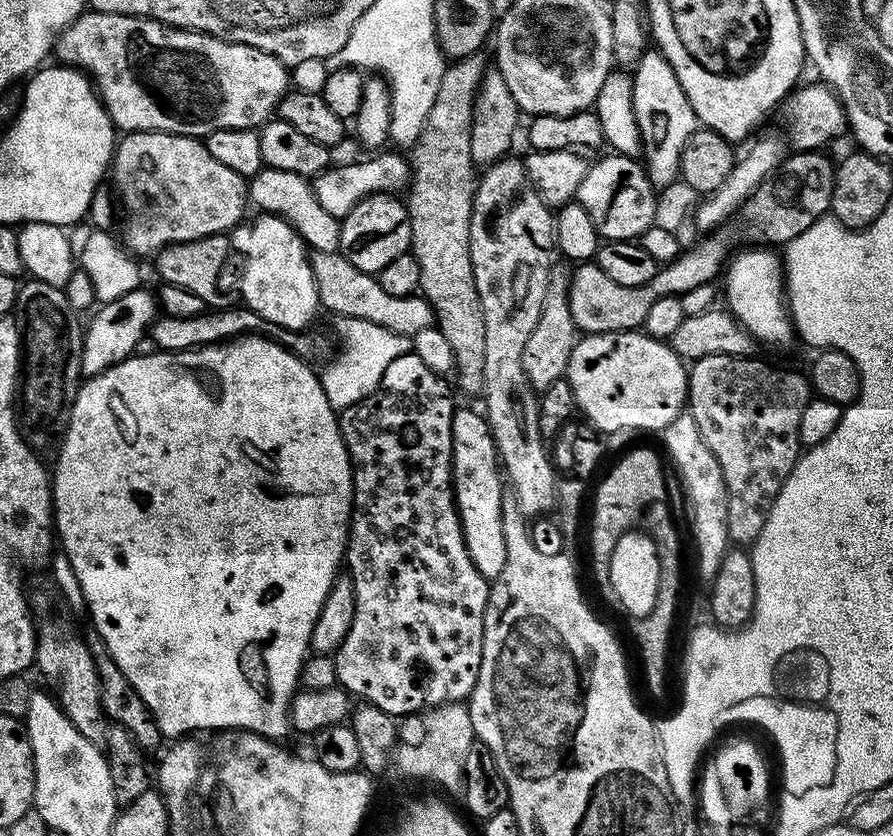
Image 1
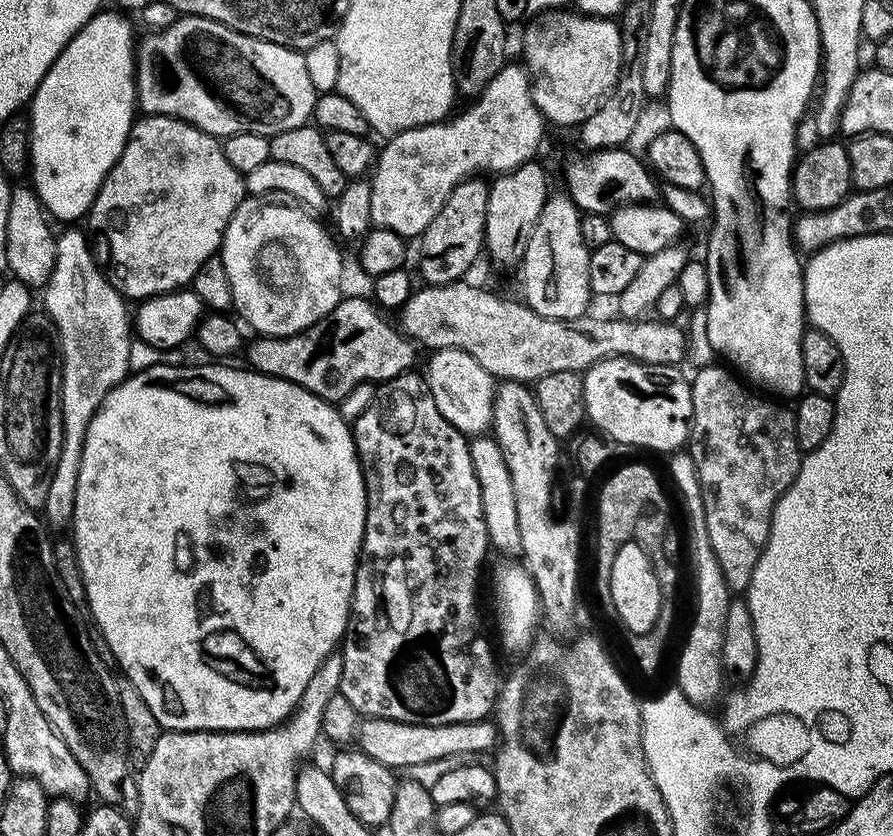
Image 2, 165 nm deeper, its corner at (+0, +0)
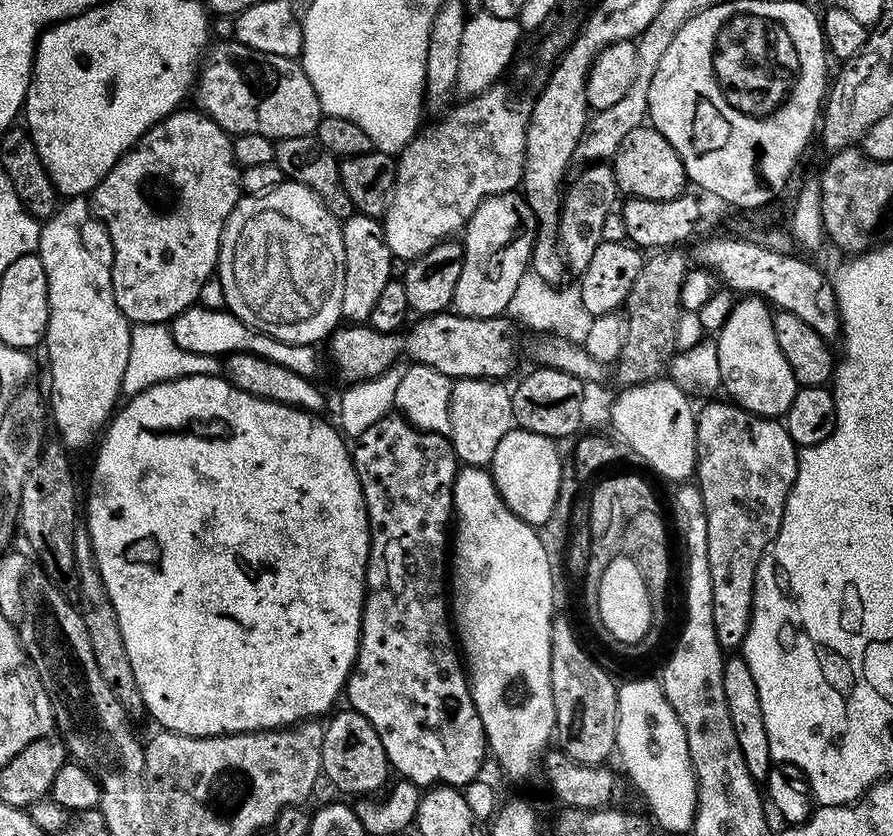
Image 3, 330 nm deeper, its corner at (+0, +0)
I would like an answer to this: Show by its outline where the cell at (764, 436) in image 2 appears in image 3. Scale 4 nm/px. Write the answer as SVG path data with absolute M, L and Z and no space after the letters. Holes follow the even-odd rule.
M716 400L713 404L706 405L704 409L699 409L696 417L697 446L694 476L698 481L706 510L714 634L721 649L736 650L743 645L750 630L756 571L760 559L764 557L764 551L772 545L772 539L782 526L784 503L788 500L798 470L798 449L779 419L759 416L746 411L735 402L724 400Z

